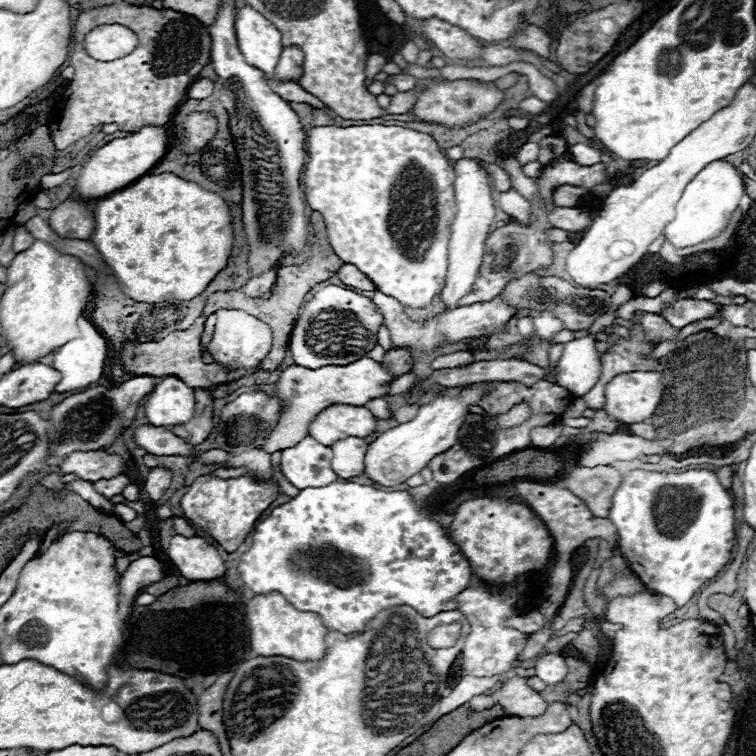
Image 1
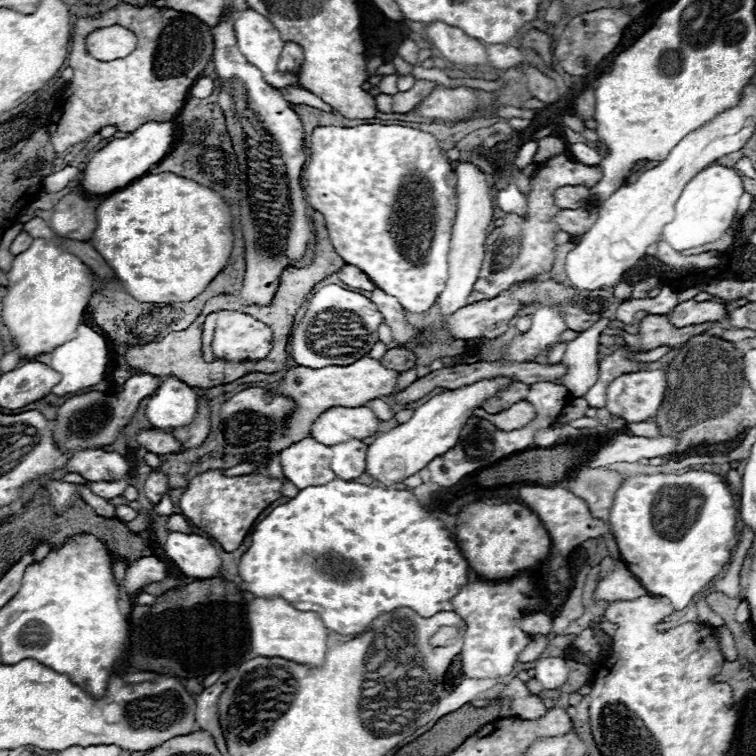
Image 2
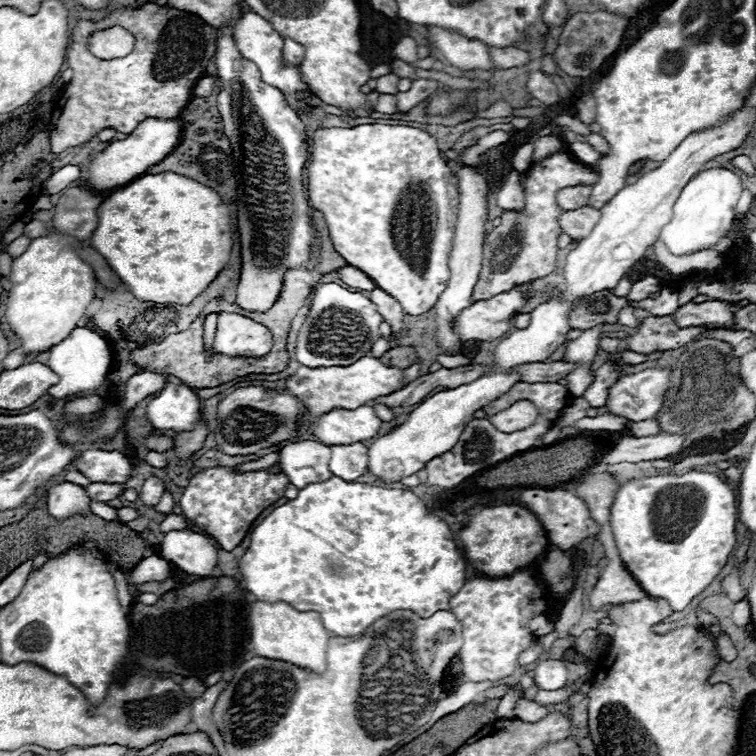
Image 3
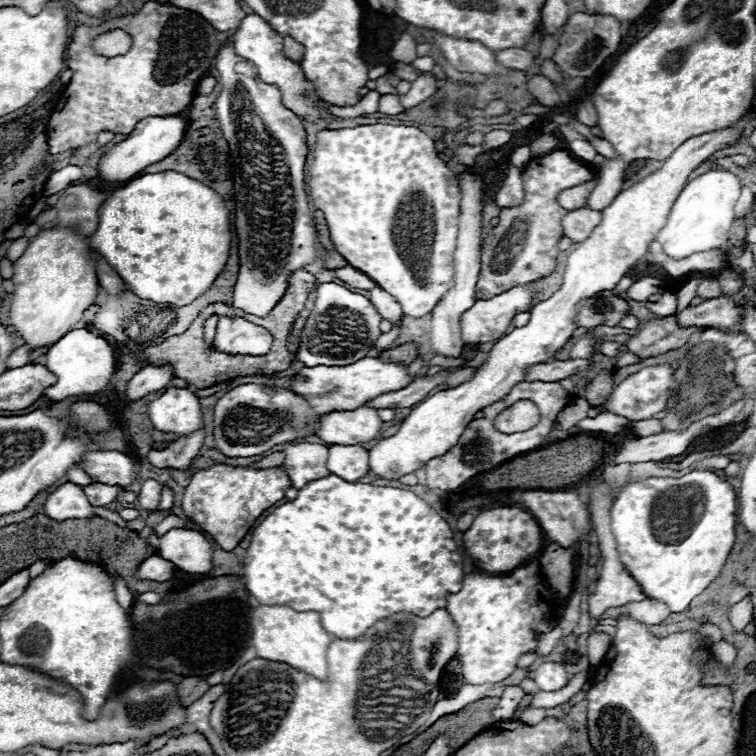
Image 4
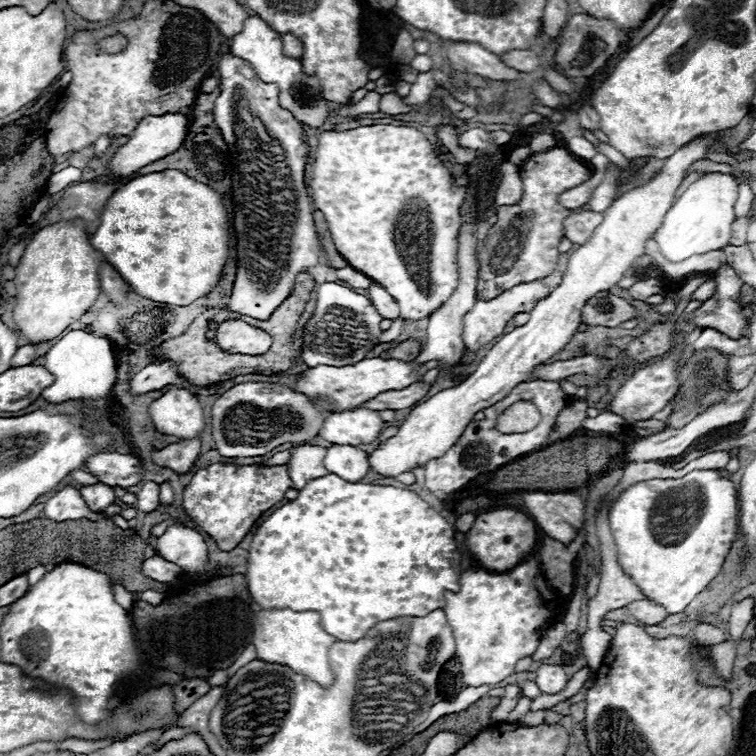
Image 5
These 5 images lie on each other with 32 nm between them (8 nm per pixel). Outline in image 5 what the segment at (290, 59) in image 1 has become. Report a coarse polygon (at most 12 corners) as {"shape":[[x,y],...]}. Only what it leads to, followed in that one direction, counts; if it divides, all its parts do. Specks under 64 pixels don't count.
{"shape":[[284,34],[284,54],[302,58],[304,46],[292,34]]}

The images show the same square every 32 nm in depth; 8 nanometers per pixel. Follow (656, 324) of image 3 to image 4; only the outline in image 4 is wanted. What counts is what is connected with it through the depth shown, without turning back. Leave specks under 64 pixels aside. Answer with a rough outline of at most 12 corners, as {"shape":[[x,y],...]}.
{"shape":[[674,316],[648,320],[626,342],[650,358],[684,346],[704,328],[680,328]]}

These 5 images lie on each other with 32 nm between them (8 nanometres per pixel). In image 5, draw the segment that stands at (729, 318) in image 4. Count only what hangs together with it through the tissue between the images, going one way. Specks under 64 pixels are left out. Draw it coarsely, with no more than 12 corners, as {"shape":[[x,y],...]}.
{"shape":[[730,266],[716,272],[718,292],[690,316],[698,328],[744,336],[742,280]]}

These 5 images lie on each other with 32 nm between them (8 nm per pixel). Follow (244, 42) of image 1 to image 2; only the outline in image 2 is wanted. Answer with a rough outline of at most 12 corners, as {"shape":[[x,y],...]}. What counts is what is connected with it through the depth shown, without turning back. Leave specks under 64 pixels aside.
{"shape":[[252,8],[234,12],[244,58],[276,88],[298,84],[276,70],[284,42]]}

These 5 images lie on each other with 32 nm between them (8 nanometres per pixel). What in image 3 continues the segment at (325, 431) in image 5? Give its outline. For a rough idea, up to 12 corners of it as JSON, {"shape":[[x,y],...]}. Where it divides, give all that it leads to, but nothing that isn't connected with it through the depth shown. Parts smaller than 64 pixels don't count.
{"shape":[[370,406],[334,408],[312,424],[326,446],[364,442],[382,420]]}

